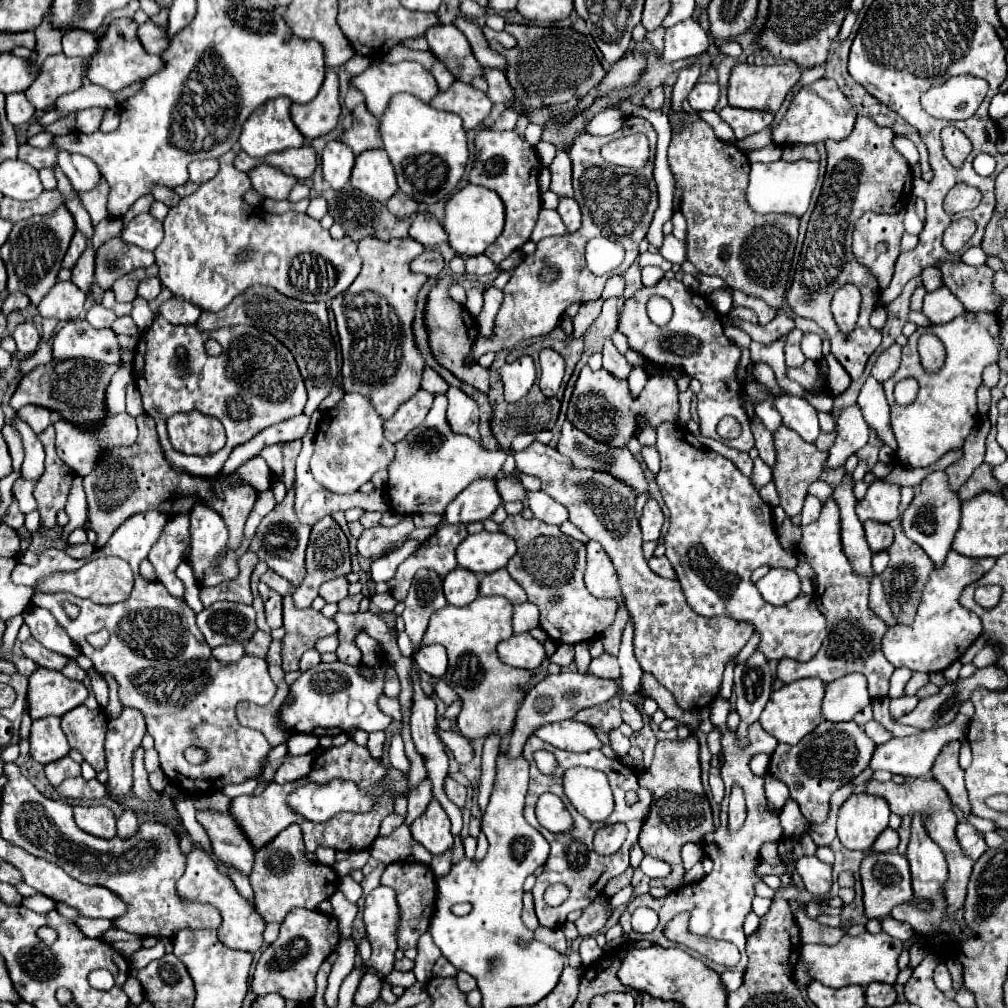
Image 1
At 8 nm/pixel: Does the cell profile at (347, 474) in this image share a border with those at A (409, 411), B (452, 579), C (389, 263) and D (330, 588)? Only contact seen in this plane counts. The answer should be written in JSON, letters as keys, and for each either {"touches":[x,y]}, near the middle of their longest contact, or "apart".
{"A":{"touches":[384,434]},"B":"apart","C":{"touches":[369,402]},"D":"apart"}

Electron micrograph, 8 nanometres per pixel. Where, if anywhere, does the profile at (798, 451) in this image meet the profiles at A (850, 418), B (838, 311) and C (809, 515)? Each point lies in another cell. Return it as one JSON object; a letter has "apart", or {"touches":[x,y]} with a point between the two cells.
{"A":{"touches":[825,461]},"B":"apart","C":{"touches":[803,503]}}

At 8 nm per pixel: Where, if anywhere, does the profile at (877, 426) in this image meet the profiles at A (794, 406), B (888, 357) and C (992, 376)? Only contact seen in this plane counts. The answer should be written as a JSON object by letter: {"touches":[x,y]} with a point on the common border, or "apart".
{"A":"apart","B":{"touches":[876,379]},"C":"apart"}

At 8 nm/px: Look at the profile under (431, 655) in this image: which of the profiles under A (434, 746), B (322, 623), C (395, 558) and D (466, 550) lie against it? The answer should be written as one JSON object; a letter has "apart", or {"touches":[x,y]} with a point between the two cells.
{"A":{"touches":[415,659]},"B":"apart","C":"apart","D":"apart"}

